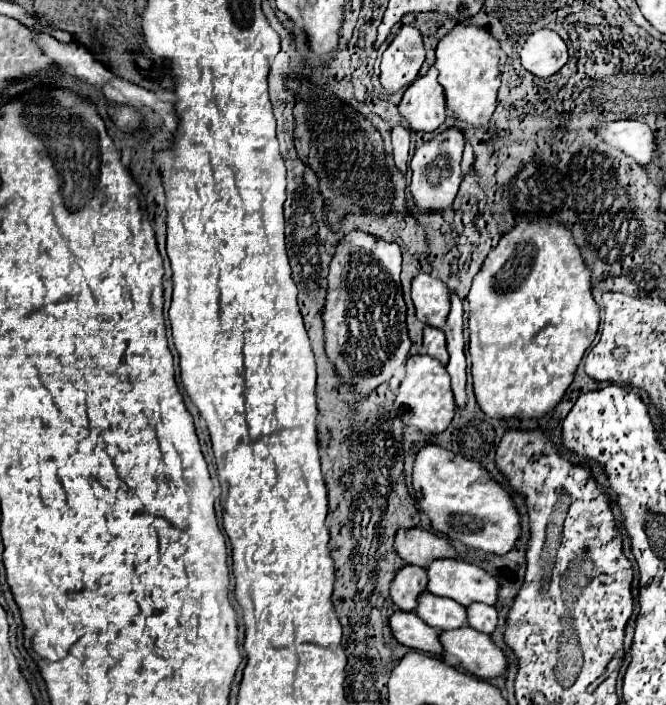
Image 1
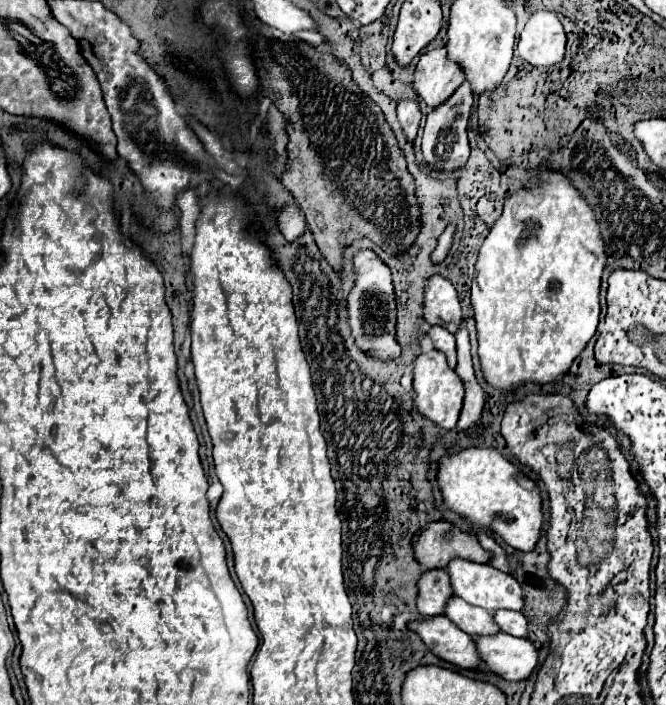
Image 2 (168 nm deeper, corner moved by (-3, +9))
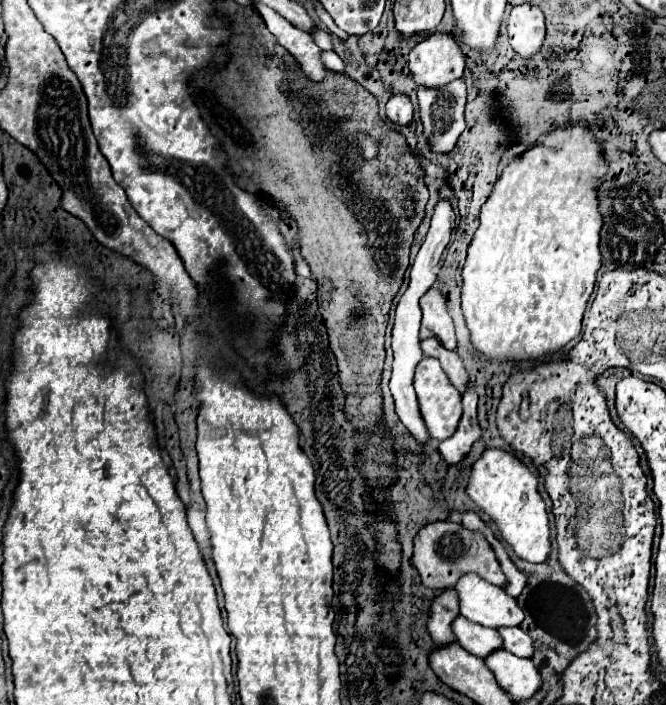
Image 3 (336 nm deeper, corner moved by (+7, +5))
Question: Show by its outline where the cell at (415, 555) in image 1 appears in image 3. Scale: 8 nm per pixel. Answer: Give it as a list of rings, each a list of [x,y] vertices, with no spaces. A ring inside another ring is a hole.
[[[450,520],[432,522],[416,534],[412,564],[416,566],[416,570],[422,578],[422,584],[426,588],[438,590],[438,592],[444,588],[452,588],[456,584],[456,580],[466,572],[474,572],[474,574],[482,576],[484,580],[488,580],[490,584],[496,584],[502,588],[506,584],[506,578],[500,570],[500,564],[494,556],[494,550],[484,540],[484,536],[478,532],[470,532],[462,524],[450,522]]]

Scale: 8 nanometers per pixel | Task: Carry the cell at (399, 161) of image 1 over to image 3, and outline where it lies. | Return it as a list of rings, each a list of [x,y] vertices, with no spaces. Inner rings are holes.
[[[396,94],[386,104],[386,116],[396,126],[410,126],[412,124],[412,102],[404,94]]]

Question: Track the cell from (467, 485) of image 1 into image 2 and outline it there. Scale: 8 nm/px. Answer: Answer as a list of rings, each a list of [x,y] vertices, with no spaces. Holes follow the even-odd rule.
[[[470,448],[452,458],[444,456],[438,470],[438,486],[446,508],[468,518],[474,526],[494,530],[512,548],[532,552],[540,540],[544,512],[538,486],[524,482],[526,476],[496,448]]]

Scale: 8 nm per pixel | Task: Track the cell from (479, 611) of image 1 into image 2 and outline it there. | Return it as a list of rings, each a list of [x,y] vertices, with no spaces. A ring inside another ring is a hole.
[[[494,612],[494,620],[502,632],[516,638],[528,638],[528,622],[522,612]]]

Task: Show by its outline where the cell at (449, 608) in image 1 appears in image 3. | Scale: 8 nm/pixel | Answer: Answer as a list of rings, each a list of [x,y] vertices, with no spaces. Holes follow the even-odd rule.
[[[456,616],[452,622],[452,632],[458,640],[458,644],[468,650],[474,656],[488,656],[492,650],[502,648],[502,638],[494,628],[484,628],[480,624],[472,624],[464,616]]]

